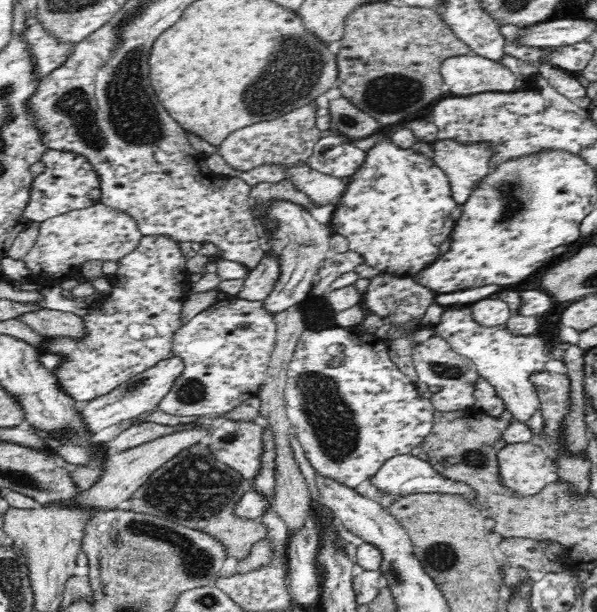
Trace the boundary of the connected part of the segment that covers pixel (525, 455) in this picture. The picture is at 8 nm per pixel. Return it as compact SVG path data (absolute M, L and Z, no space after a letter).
M508 443L498 450L499 478L502 485L522 497L536 495L550 481L552 460L541 448L528 443Z

